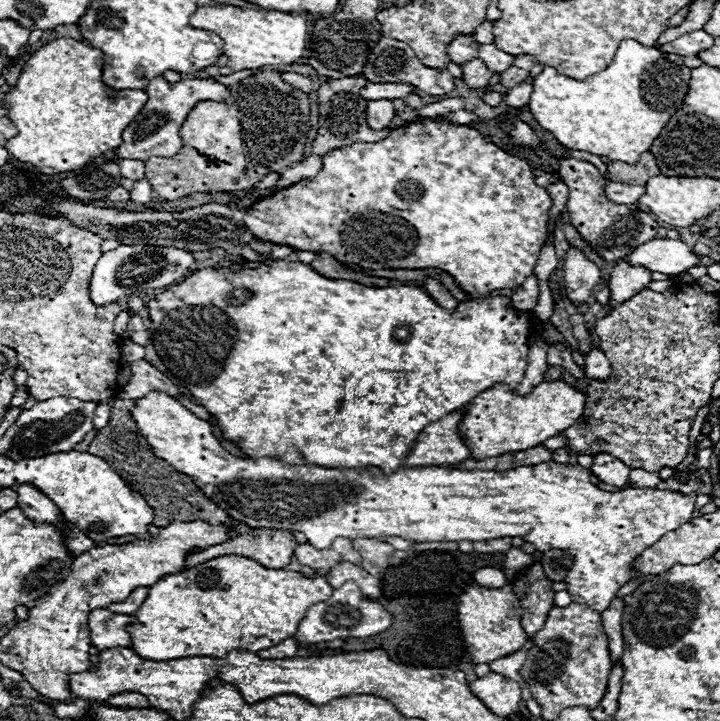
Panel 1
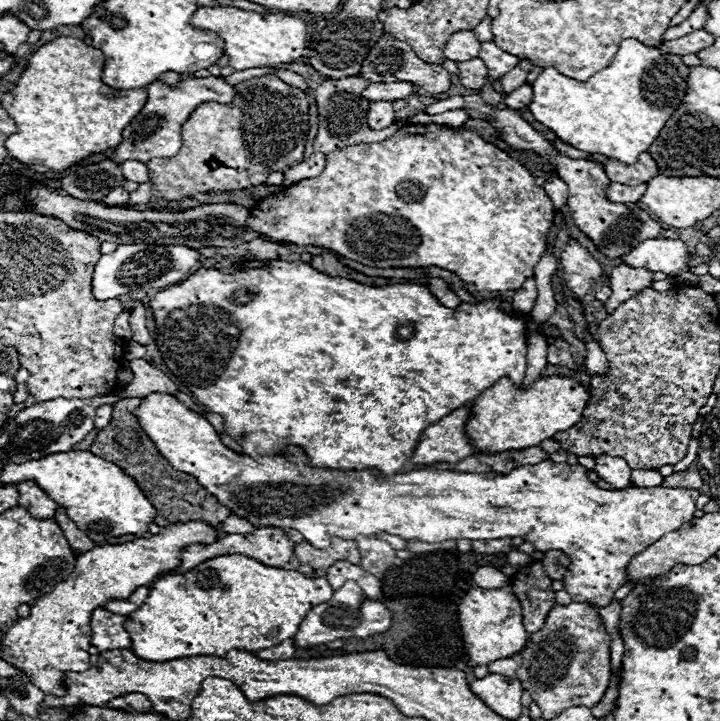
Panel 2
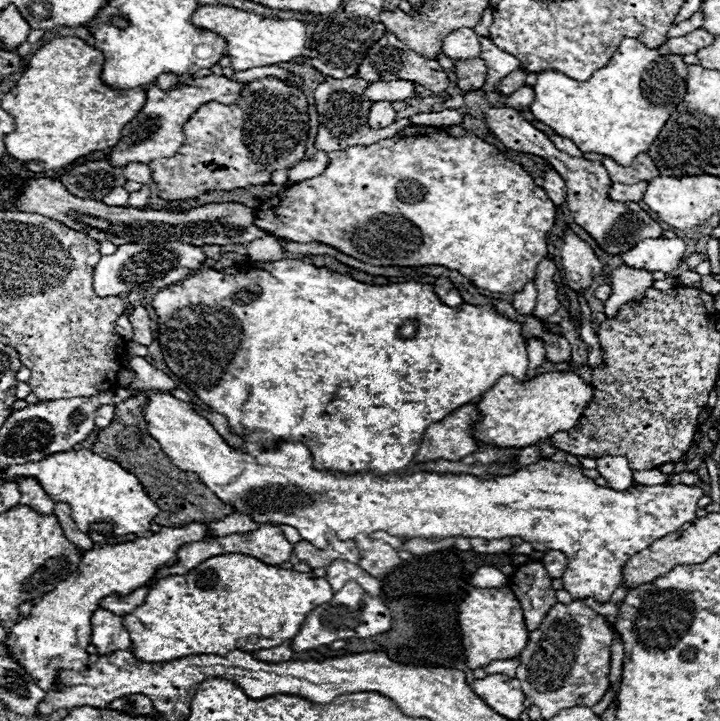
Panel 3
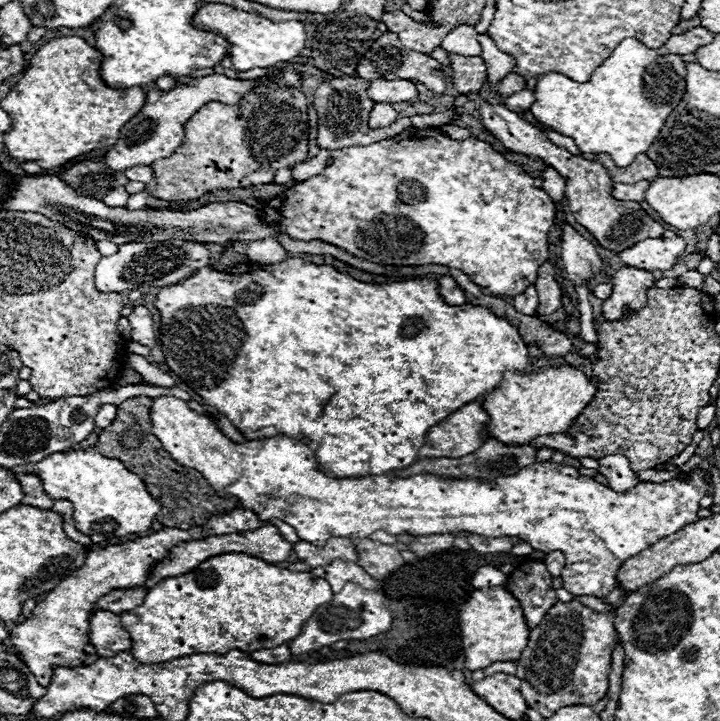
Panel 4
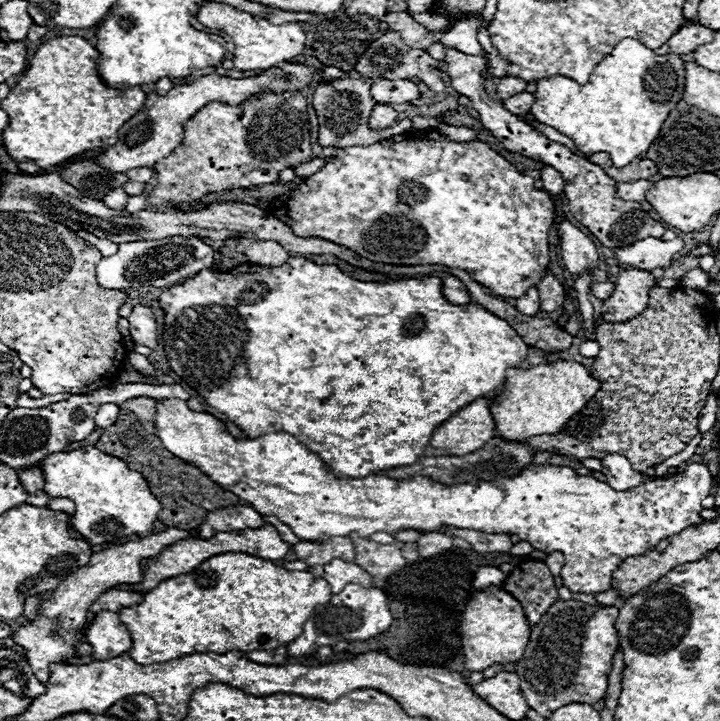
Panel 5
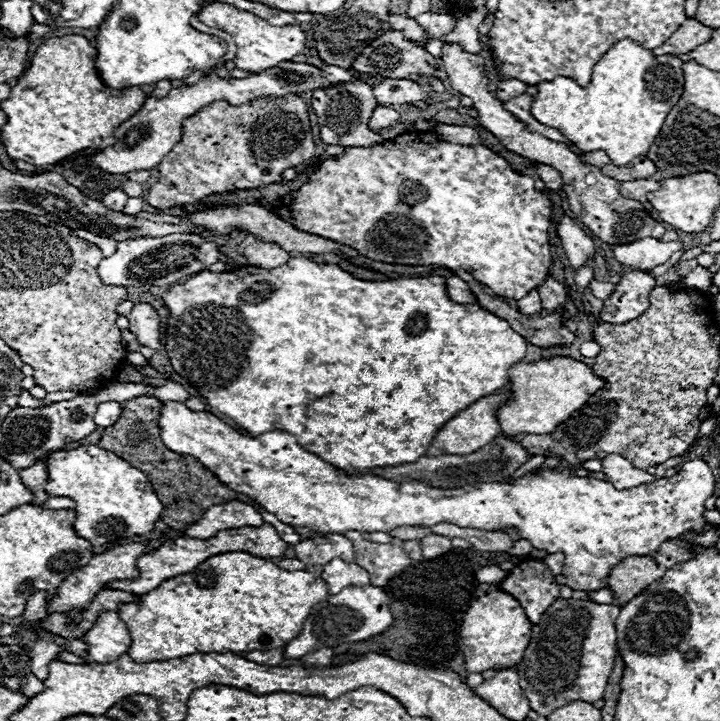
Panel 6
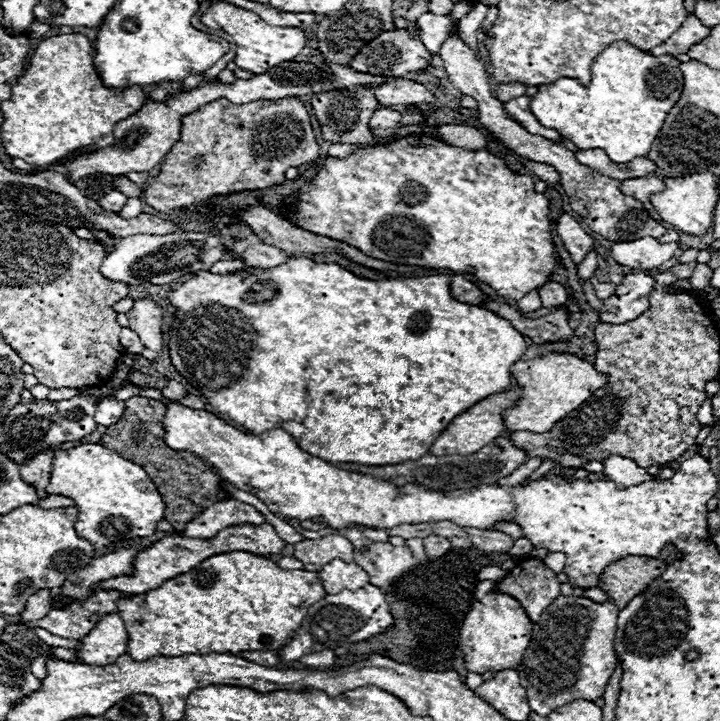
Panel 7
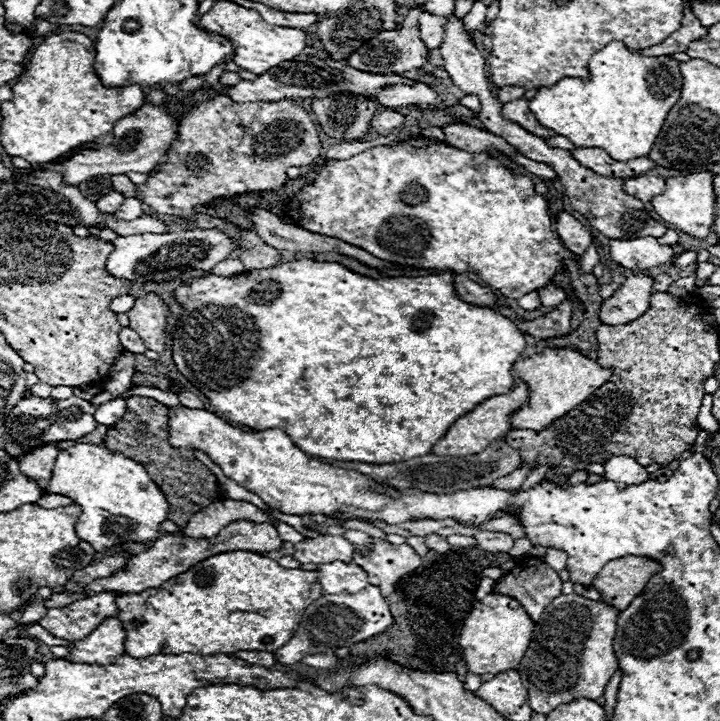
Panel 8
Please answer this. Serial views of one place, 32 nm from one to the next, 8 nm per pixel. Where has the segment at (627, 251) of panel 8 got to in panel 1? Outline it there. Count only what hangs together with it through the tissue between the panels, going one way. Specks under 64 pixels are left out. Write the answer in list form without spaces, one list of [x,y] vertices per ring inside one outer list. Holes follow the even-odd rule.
[[[654,238],[640,244],[632,254],[624,256],[624,260],[632,266],[644,266],[650,272],[676,276],[696,266],[698,256],[682,240]]]

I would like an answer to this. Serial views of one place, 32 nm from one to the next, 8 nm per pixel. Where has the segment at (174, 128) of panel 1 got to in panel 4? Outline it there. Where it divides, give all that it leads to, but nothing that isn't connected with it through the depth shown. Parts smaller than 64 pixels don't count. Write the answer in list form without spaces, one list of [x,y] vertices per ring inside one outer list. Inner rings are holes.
[[[210,74],[204,78],[188,80],[186,84],[174,86],[170,92],[158,92],[156,88],[148,92],[148,102],[144,104],[144,110],[120,130],[120,142],[112,146],[112,150],[106,152],[102,162],[118,172],[124,172],[132,166],[150,166],[158,158],[168,158],[174,154],[174,150],[184,142],[182,126],[188,122],[204,104],[208,102],[222,102],[222,104],[238,104],[248,90],[254,88],[254,84],[260,80],[234,80],[226,78],[222,74]]]

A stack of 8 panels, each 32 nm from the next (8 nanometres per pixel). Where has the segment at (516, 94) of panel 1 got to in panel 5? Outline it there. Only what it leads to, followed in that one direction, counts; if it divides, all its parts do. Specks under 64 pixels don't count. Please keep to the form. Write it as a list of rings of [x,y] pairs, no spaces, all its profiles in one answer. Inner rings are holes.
[[[520,92],[520,94],[504,100],[502,104],[504,104],[506,110],[512,110],[512,114],[516,114],[518,118],[524,118],[524,120],[526,120],[532,102],[534,102],[534,94],[530,94],[530,92]]]

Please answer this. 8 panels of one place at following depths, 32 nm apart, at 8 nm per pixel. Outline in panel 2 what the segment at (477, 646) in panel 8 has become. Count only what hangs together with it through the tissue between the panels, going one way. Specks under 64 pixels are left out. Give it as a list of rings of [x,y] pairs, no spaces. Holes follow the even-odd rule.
[[[510,586],[504,588],[470,588],[458,606],[458,622],[462,628],[462,642],[464,650],[468,654],[470,668],[476,666],[488,666],[494,660],[510,658],[524,650],[528,642],[528,632],[522,624],[522,610],[520,602],[510,590]]]

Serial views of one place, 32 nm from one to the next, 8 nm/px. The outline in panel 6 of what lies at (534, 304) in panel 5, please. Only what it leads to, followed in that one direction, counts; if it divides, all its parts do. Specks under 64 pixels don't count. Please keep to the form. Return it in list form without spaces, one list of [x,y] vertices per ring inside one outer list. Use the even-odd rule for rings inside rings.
[[[532,290],[532,292],[528,292],[528,296],[520,298],[520,300],[518,300],[518,310],[520,310],[522,314],[534,314],[534,312],[538,312],[538,310],[540,310],[538,292]]]

